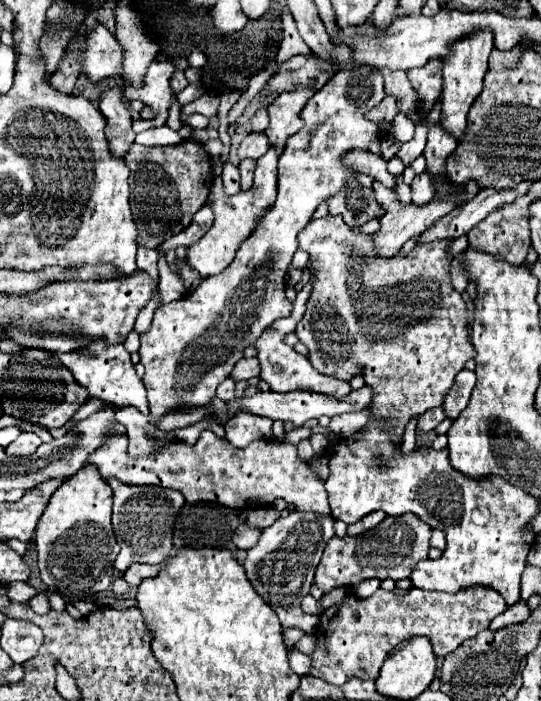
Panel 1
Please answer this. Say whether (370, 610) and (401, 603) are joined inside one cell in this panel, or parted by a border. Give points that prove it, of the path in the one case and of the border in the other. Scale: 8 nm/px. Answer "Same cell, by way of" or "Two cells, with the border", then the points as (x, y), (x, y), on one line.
Same cell, by way of (374, 614)

